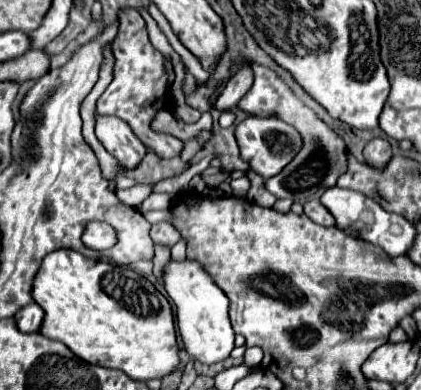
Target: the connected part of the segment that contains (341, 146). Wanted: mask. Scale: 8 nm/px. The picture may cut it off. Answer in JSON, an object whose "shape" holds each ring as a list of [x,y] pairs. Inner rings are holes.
{"shape":[[[252,65],[252,69],[254,69],[254,85],[240,99],[238,109],[256,115],[276,115],[282,121],[296,127],[304,139],[302,151],[294,157],[290,165],[286,165],[278,175],[266,181],[266,189],[276,199],[292,199],[304,203],[310,195],[326,191],[336,185],[338,175],[344,173],[346,169],[346,143],[326,123],[322,123],[298,97],[294,97],[294,93],[282,83],[282,79],[274,71],[260,65]]]}

